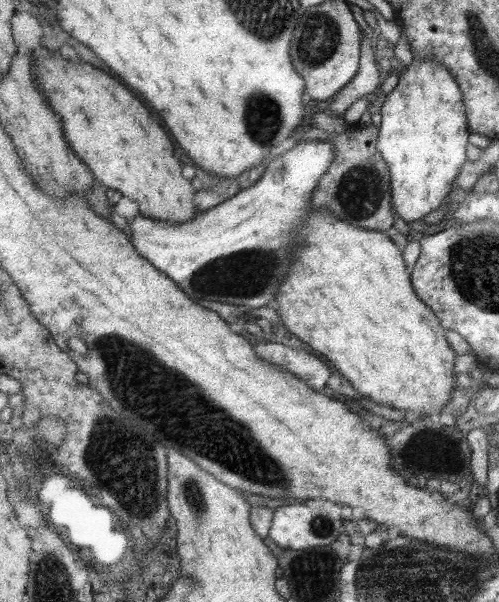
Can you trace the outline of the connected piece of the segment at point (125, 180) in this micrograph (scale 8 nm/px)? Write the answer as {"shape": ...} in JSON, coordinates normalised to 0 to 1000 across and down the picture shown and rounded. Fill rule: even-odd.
{"shape":[[[112,91],[68,95],[64,115],[78,154],[124,203],[126,228],[200,307],[273,334],[277,357],[289,362],[353,374],[399,354],[389,347],[389,314],[365,297],[337,228],[236,135],[172,105],[136,105]]]}

